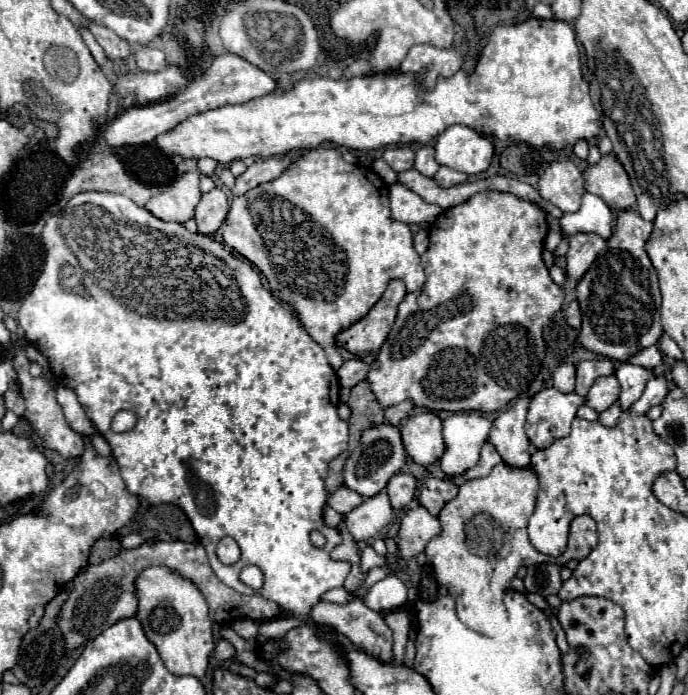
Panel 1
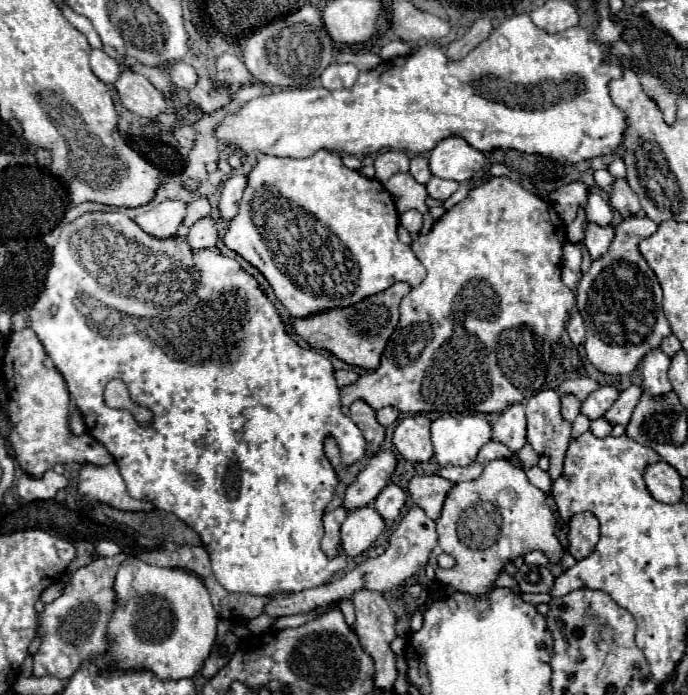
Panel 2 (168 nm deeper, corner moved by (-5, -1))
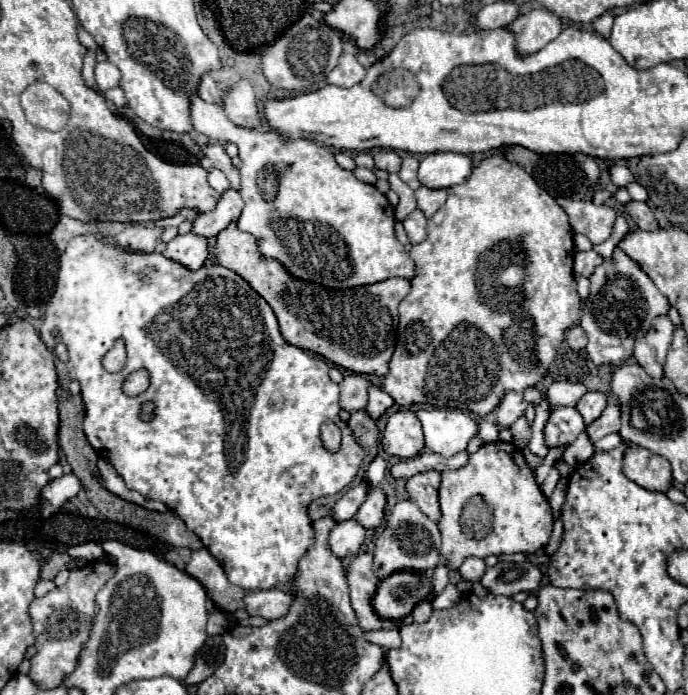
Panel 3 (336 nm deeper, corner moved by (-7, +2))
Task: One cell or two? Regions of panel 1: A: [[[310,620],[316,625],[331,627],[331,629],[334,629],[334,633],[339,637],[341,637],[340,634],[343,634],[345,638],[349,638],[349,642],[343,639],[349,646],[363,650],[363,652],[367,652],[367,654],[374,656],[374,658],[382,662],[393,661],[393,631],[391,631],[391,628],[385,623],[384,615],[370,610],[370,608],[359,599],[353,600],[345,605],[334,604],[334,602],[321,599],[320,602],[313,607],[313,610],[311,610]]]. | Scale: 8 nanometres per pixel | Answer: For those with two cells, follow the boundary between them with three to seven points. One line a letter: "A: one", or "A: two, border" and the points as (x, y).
A: one

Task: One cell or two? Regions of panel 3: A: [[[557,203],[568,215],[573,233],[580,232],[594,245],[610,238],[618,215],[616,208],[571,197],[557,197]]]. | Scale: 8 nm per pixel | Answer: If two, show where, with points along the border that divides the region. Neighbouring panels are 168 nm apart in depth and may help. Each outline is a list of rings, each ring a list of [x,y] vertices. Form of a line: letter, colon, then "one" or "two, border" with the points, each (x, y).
A: one

